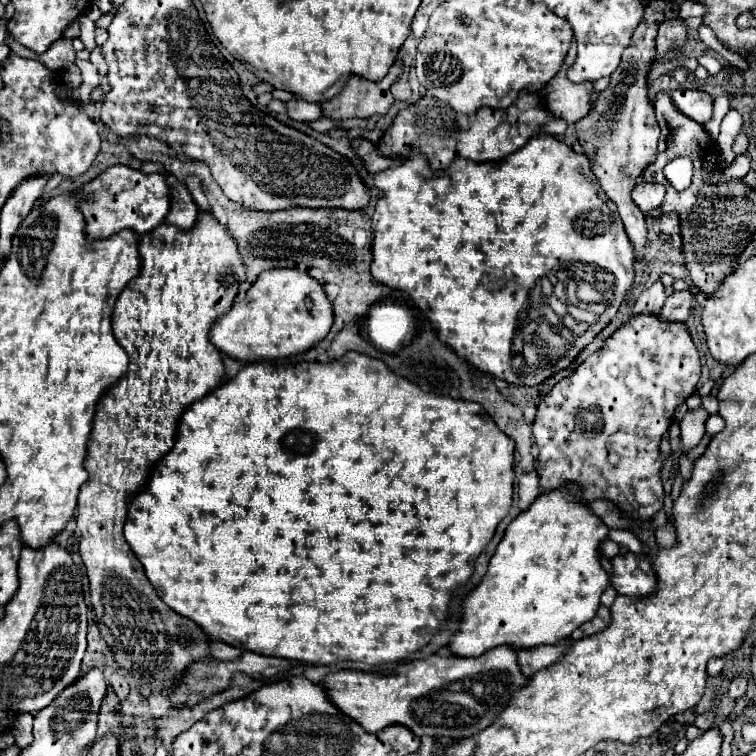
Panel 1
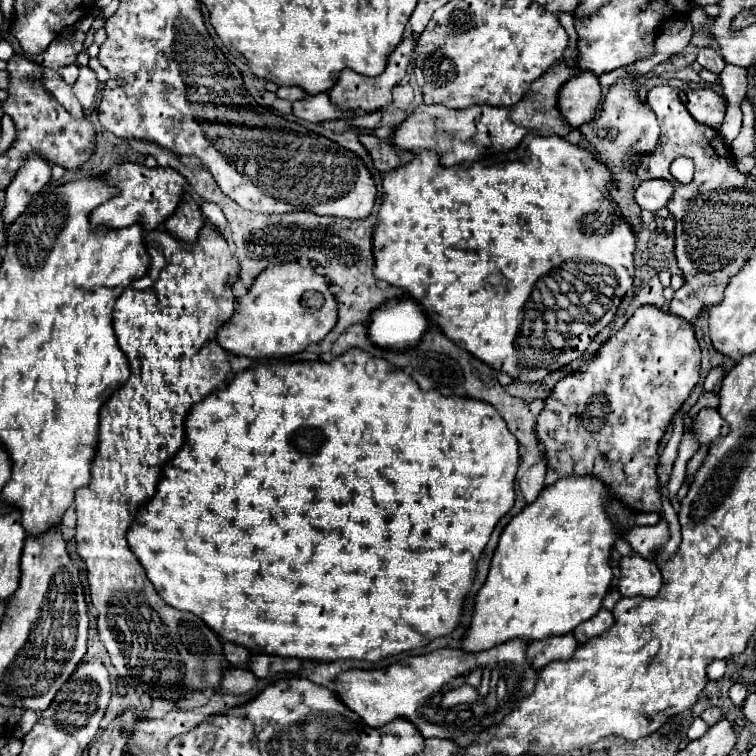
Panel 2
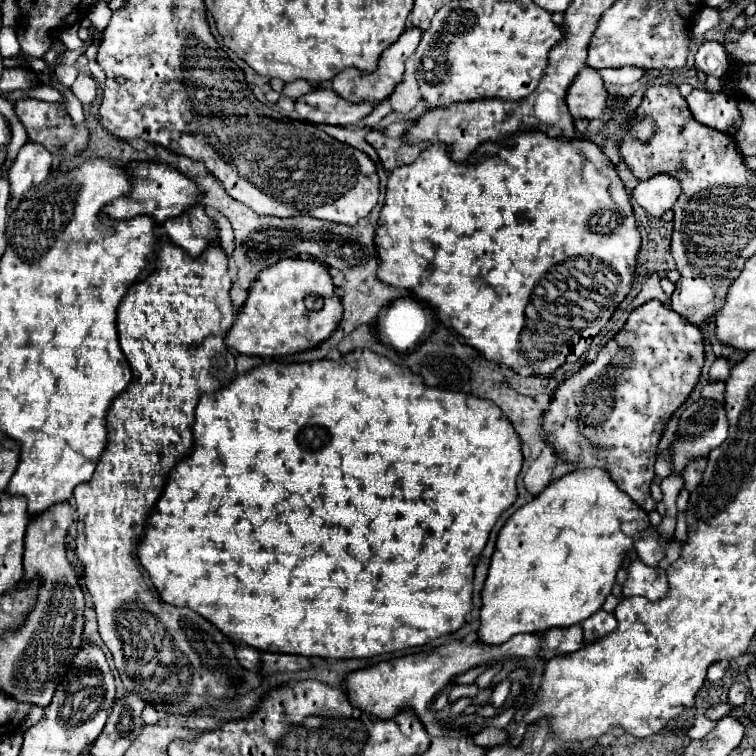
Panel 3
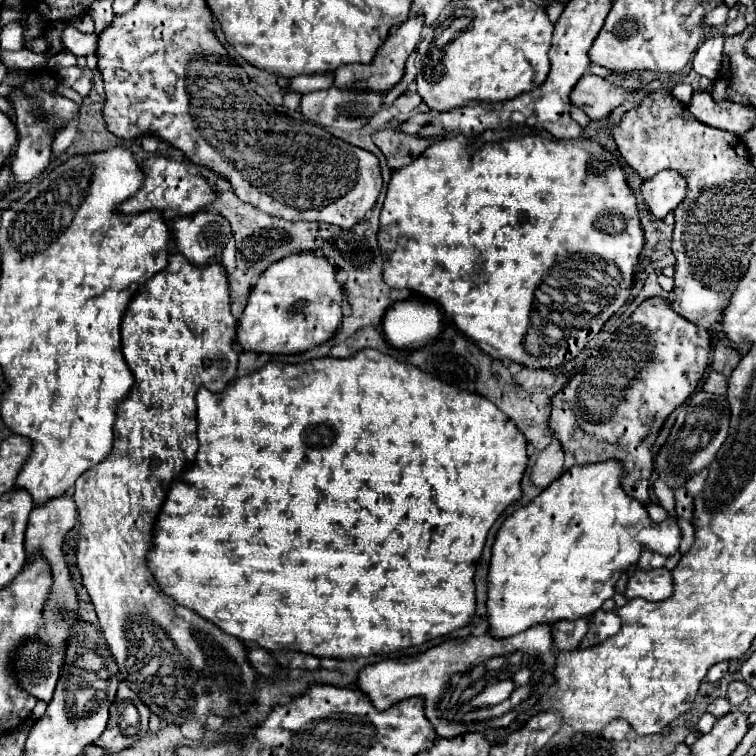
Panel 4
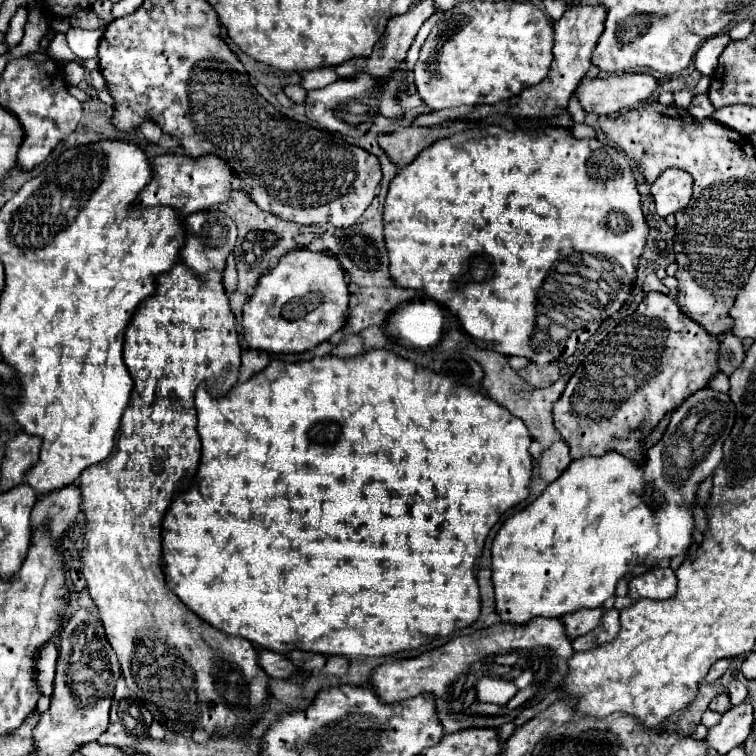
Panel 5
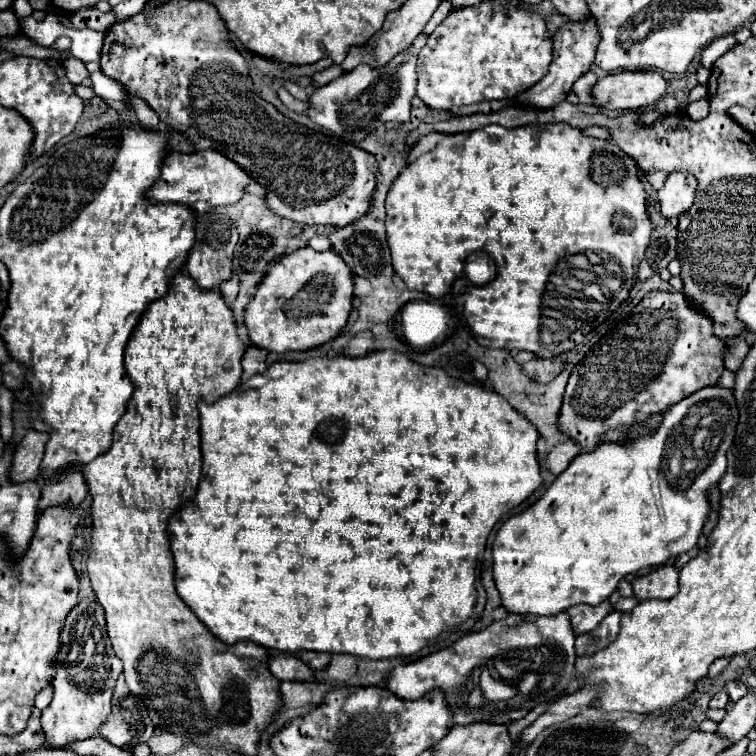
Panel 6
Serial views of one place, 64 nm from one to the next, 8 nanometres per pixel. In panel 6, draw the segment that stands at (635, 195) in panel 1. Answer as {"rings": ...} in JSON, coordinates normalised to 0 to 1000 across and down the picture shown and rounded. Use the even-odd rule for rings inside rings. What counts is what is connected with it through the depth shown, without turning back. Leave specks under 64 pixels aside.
{"rings":[[[886,228],[878,246],[870,251],[873,283],[878,288],[899,286],[915,272],[921,259],[921,235],[910,228]]]}

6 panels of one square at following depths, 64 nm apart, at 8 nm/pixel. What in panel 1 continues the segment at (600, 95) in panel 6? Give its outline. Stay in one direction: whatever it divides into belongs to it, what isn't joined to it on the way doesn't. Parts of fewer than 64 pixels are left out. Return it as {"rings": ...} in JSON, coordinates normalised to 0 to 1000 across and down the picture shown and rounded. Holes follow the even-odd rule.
{"rings":[[[758,52],[746,85],[735,103],[722,111],[722,116],[714,122],[720,130],[720,143],[730,148],[735,156],[743,156],[754,164],[762,159],[770,159],[778,151],[778,140],[783,140],[783,108],[778,111],[757,111],[749,98],[751,90],[759,85],[763,71],[763,58]]]}

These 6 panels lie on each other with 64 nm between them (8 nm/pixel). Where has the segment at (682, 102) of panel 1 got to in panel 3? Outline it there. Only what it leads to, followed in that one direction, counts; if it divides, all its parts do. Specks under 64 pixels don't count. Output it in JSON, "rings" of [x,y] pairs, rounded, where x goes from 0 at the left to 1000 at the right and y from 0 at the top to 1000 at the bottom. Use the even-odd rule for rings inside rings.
{"rings":[[[918,116],[907,127],[910,143],[915,153],[939,169],[960,175],[966,164],[979,164],[981,151],[976,146],[976,135],[960,127],[960,122],[937,122],[929,116]]]}

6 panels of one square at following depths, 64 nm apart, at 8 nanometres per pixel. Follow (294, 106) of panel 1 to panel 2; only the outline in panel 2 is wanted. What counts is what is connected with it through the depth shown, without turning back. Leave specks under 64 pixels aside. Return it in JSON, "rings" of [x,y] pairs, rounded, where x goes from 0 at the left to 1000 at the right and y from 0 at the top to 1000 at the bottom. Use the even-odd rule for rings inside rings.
{"rings":[[[434,124],[402,127],[399,132],[386,135],[386,151],[392,156],[399,156],[399,159],[413,161],[413,164],[423,164],[429,159],[471,153],[471,148],[444,148],[444,143],[439,143],[439,135],[437,135]]]}

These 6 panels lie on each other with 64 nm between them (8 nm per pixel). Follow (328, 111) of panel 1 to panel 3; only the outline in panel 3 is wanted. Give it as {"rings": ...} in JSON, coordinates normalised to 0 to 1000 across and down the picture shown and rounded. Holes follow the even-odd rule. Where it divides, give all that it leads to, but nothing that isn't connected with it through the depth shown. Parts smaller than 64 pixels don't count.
{"rings":[[[540,37],[540,40],[534,40],[532,48],[526,50],[526,56],[508,66],[497,95],[487,98],[487,95],[471,93],[471,90],[468,90],[468,93],[466,93],[466,90],[458,90],[458,93],[452,93],[452,95],[439,106],[439,119],[442,119],[450,130],[455,130],[455,132],[460,132],[460,135],[468,135],[468,138],[474,138],[474,135],[487,135],[487,138],[492,138],[492,140],[503,138],[505,132],[511,132],[511,130],[519,124],[519,119],[524,116],[524,111],[532,108],[534,85],[537,85],[537,79],[548,71],[548,66],[550,66],[550,61],[553,61],[553,53],[556,53],[556,45],[558,45],[558,42],[556,42],[553,37]]]}

